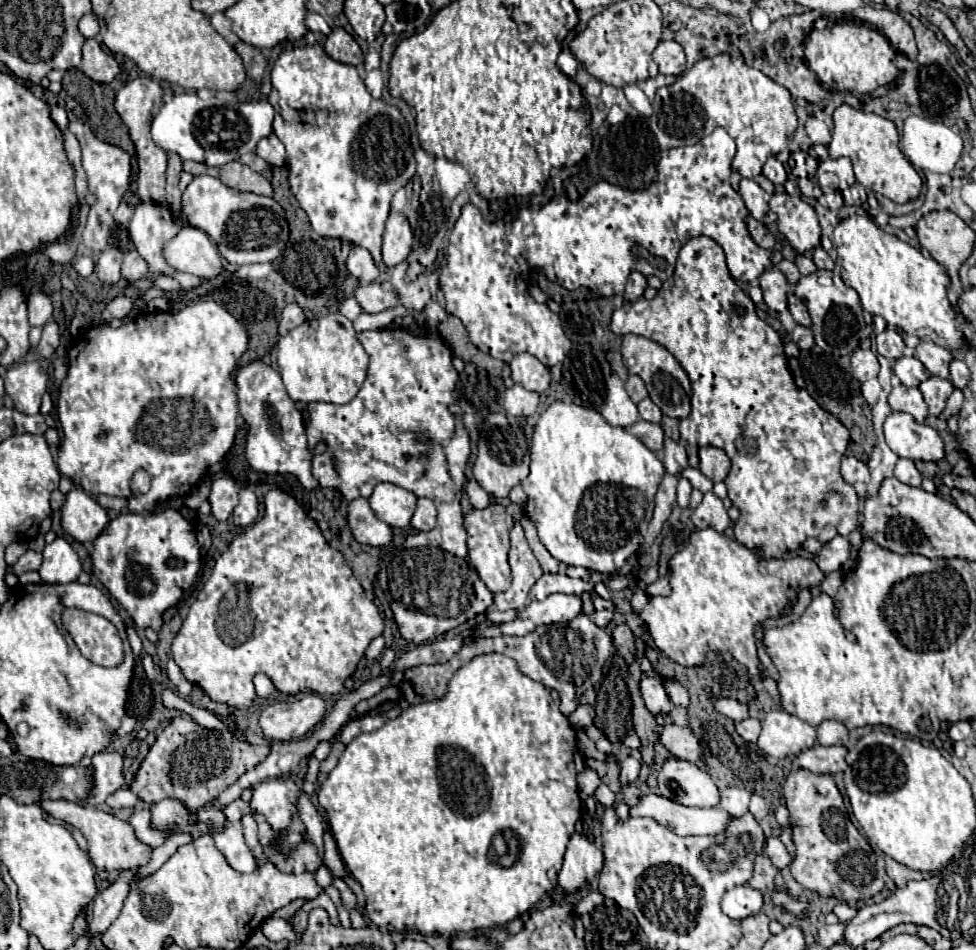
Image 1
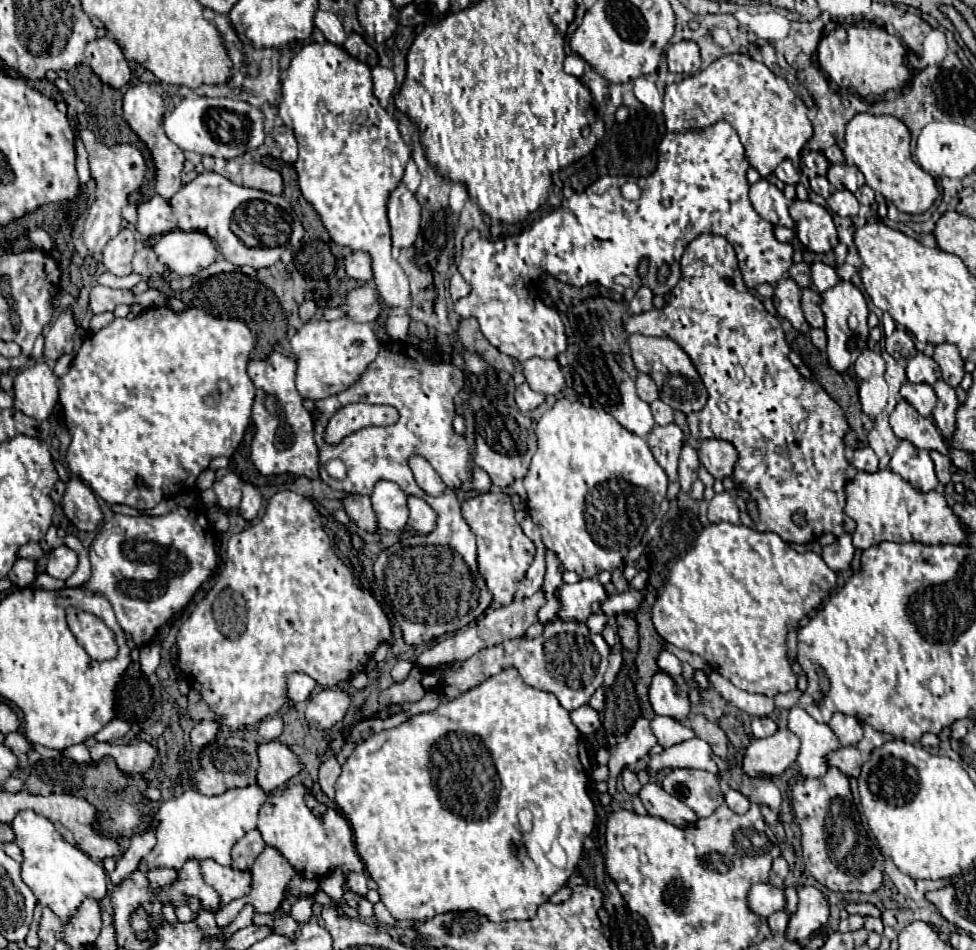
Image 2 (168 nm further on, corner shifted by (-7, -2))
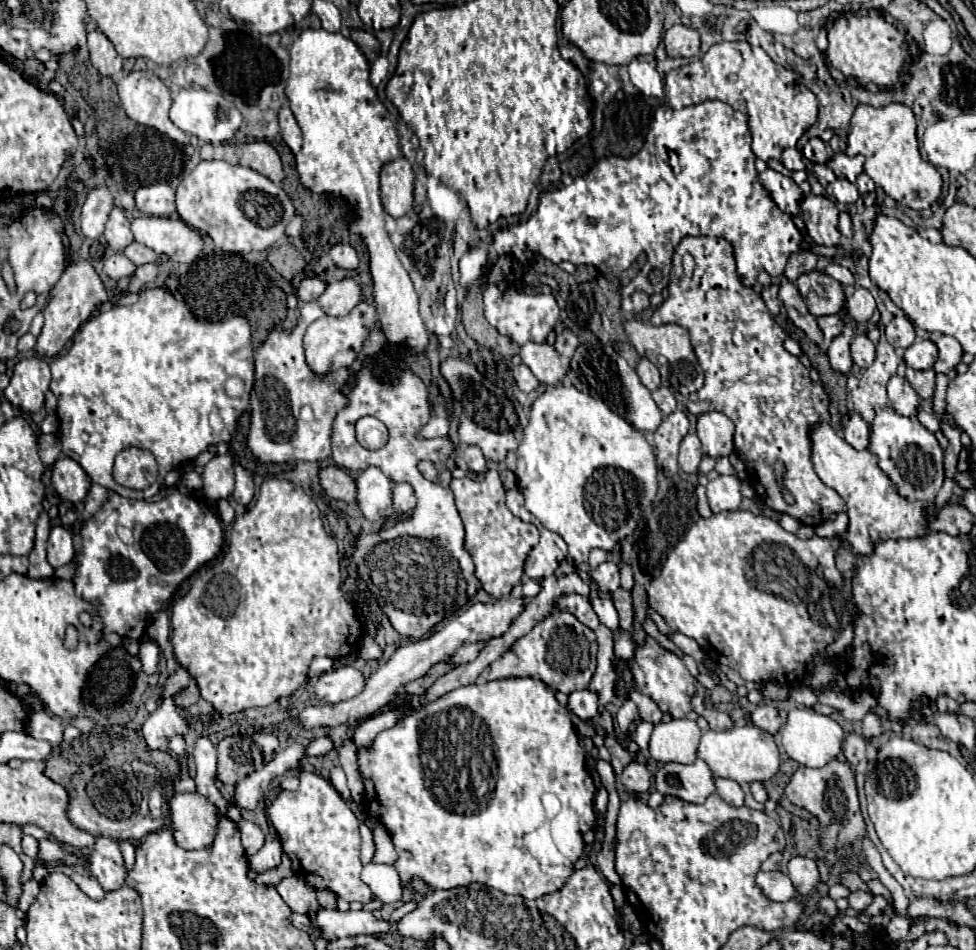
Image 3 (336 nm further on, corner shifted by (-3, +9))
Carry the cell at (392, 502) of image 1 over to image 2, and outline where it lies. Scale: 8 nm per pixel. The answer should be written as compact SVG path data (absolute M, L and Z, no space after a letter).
M380 480L372 494L372 508L376 512L378 528L388 532L398 532L406 526L408 512L406 512L406 494L394 482Z

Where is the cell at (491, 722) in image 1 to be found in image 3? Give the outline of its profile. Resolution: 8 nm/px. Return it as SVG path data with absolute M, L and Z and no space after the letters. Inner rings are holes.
M500 679L500 681L458 687L450 693L442 695L434 703L424 705L420 711L414 711L408 717L400 719L394 727L380 731L370 747L358 747L356 759L358 759L360 777L364 781L364 807L368 813L372 813L374 817L378 817L382 821L382 825L386 827L386 831L394 843L394 849L398 853L394 869L398 871L404 889L412 889L410 883L416 879L424 881L430 891L454 889L454 887L466 887L470 883L480 883L480 885L498 889L506 895L538 899L542 895L558 891L564 885L564 881L570 877L570 873L574 871L574 863L578 861L578 857L584 851L582 833L592 829L592 825L596 821L596 813L594 813L596 787L592 783L592 777L586 771L584 749L580 747L576 729L574 729L572 721L568 719L566 709L558 703L556 693L538 679ZM480 723L486 723L486 727L490 731L488 739L492 737L492 743L496 745L496 753L494 753L494 761L496 761L496 769L498 769L496 775L492 775L492 765L486 763L484 751L480 751Z

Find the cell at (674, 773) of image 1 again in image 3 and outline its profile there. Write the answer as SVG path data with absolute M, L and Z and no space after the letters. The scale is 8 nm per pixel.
M696 759L692 765L662 765L654 777L654 785L662 795L674 795L688 803L704 803L716 791L714 775L702 759Z

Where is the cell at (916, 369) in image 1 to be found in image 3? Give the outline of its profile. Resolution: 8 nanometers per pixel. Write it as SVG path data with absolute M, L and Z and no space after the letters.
M916 337L916 341L906 349L906 365L912 369L932 369L938 359L938 349L932 341Z

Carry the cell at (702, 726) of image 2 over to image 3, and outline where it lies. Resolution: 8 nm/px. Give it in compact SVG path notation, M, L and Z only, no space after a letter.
M694 697L692 699L692 709L700 717L704 717L708 721L710 729L714 729L714 731L726 731L726 729L732 727L732 721L730 721L730 717L726 713L720 713L720 711L714 711L714 709L706 709L704 703L702 703L702 699L696 699Z

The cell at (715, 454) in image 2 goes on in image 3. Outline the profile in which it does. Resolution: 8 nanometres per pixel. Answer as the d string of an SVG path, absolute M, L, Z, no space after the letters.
M718 411L698 417L698 437L702 451L708 457L730 457L734 451L734 425Z

